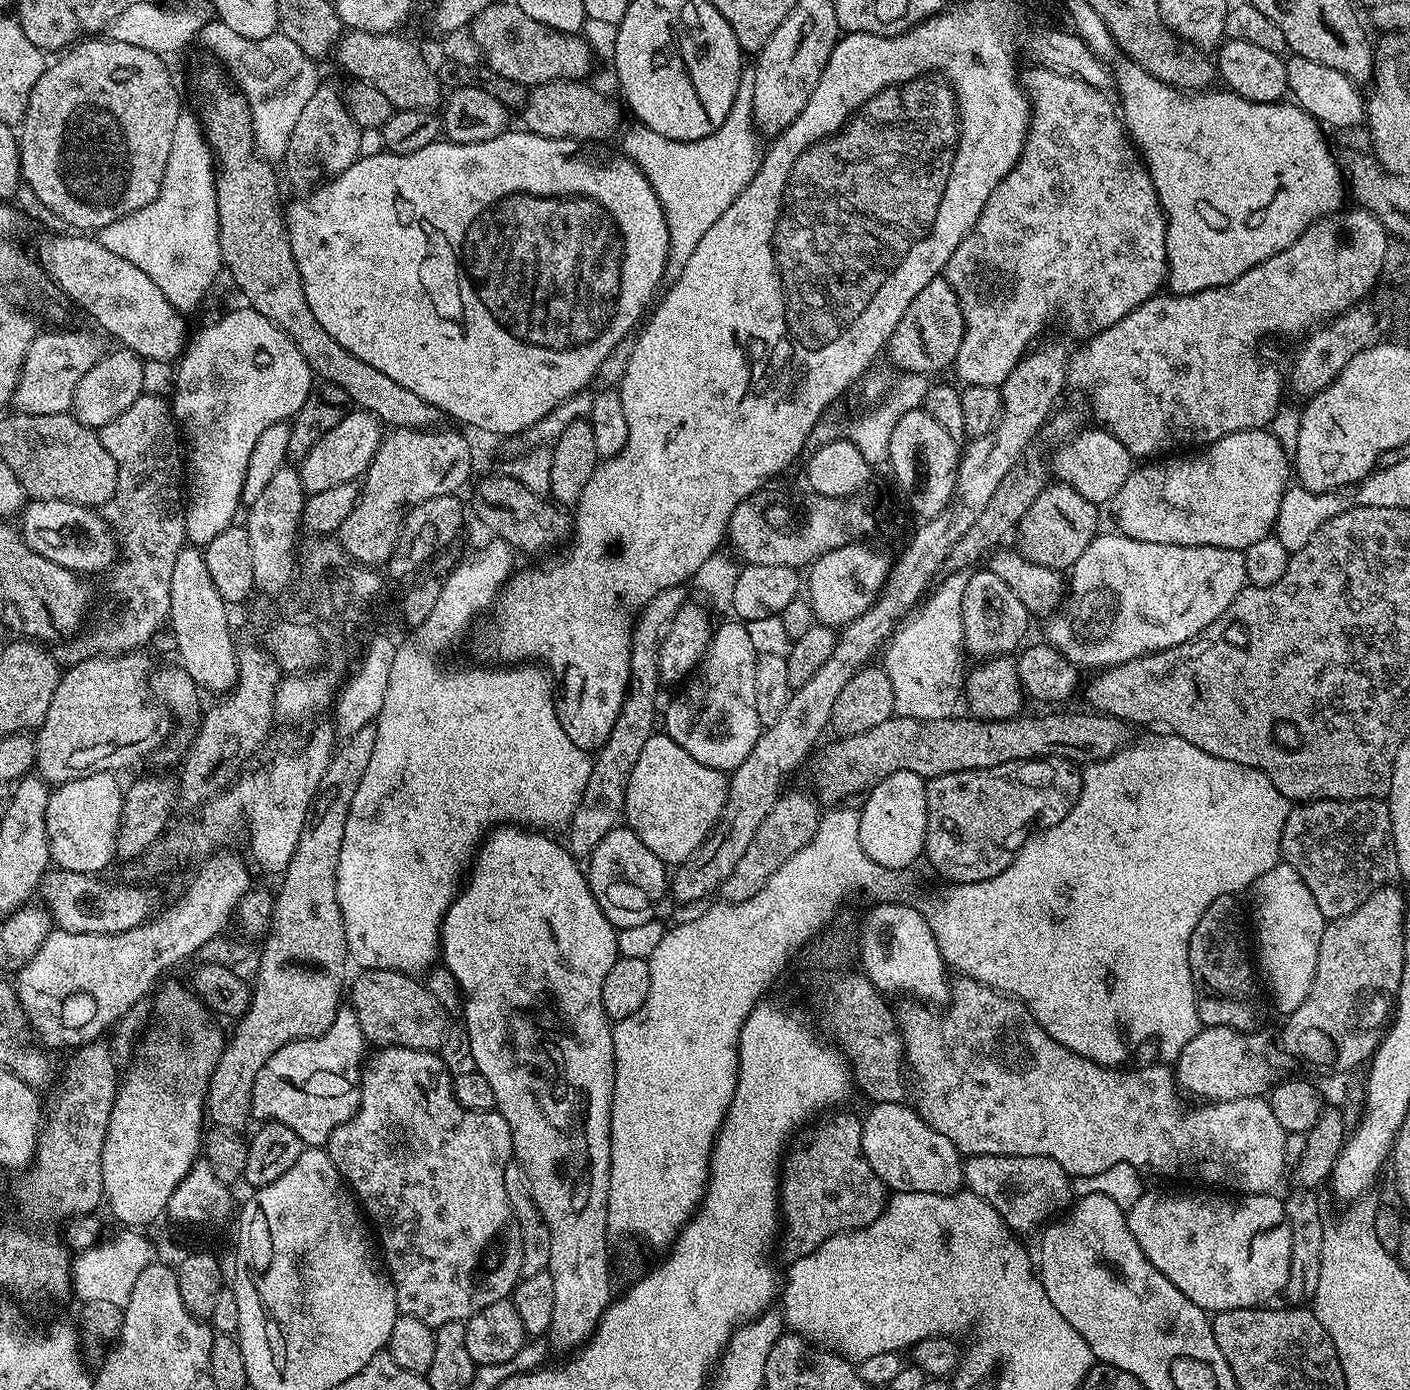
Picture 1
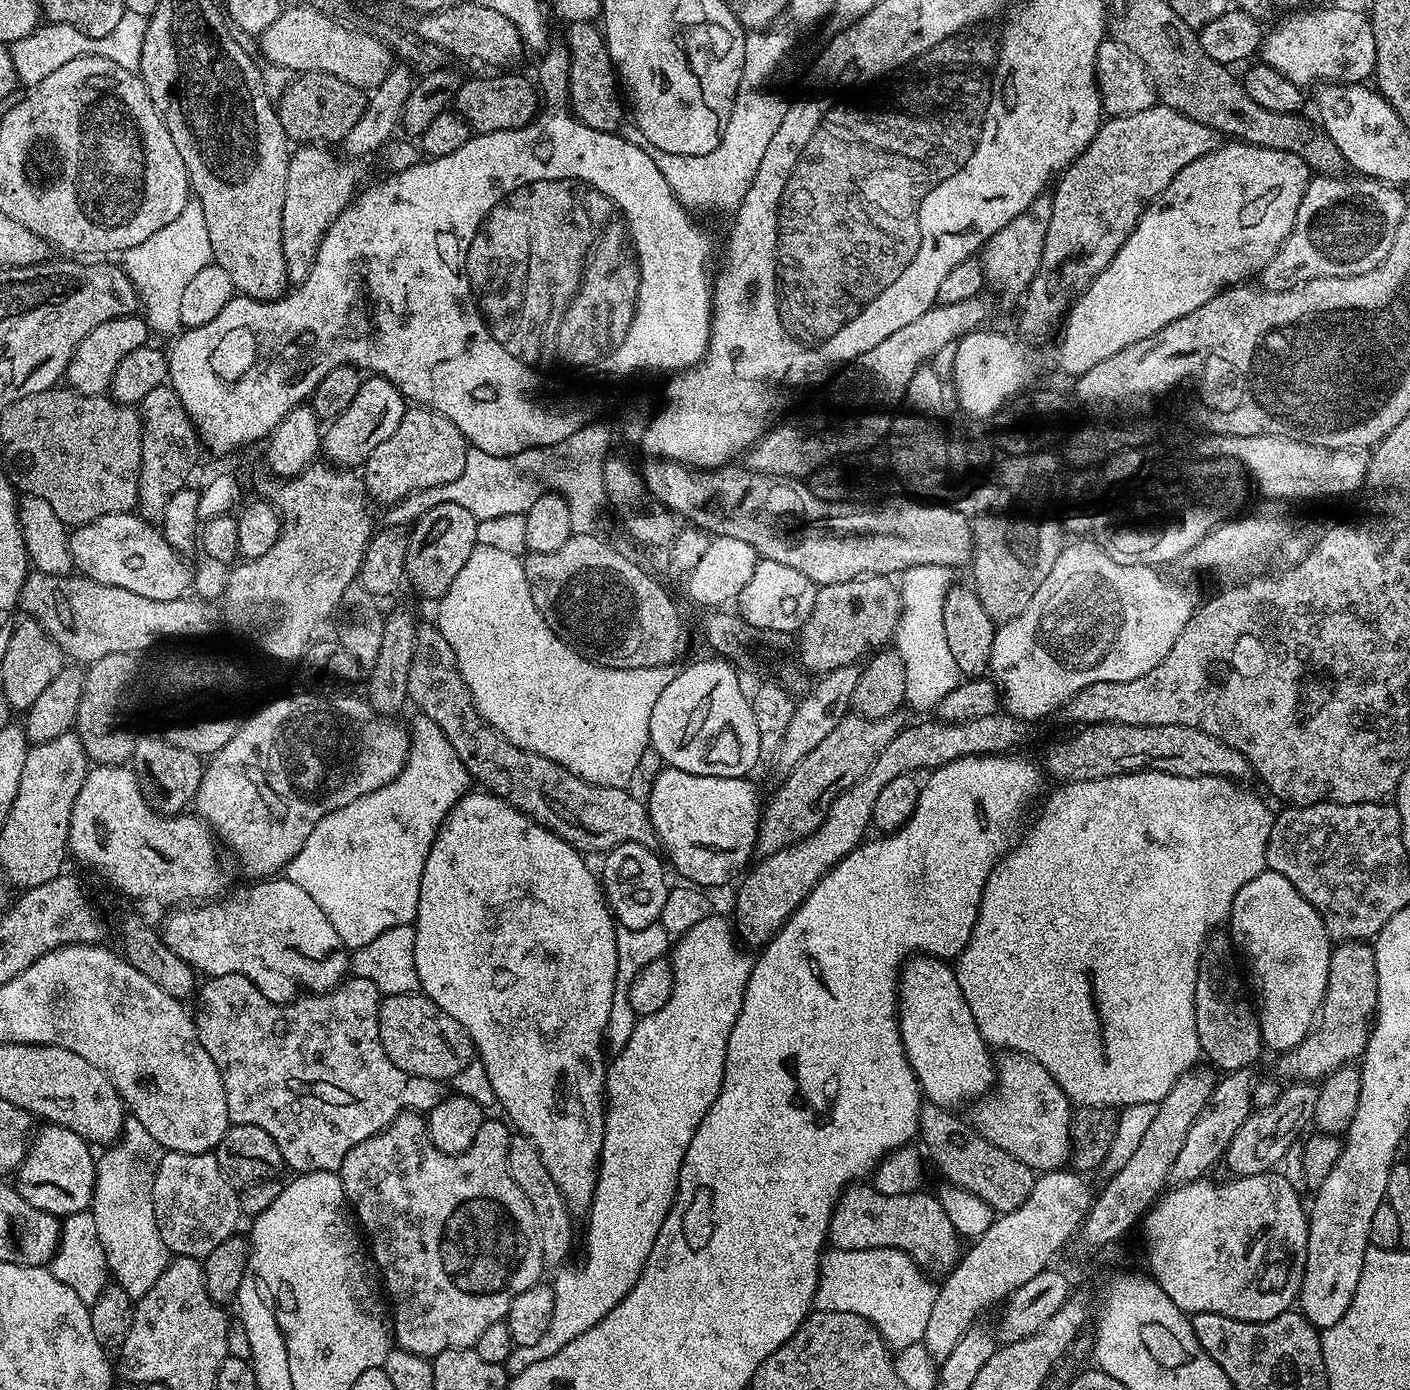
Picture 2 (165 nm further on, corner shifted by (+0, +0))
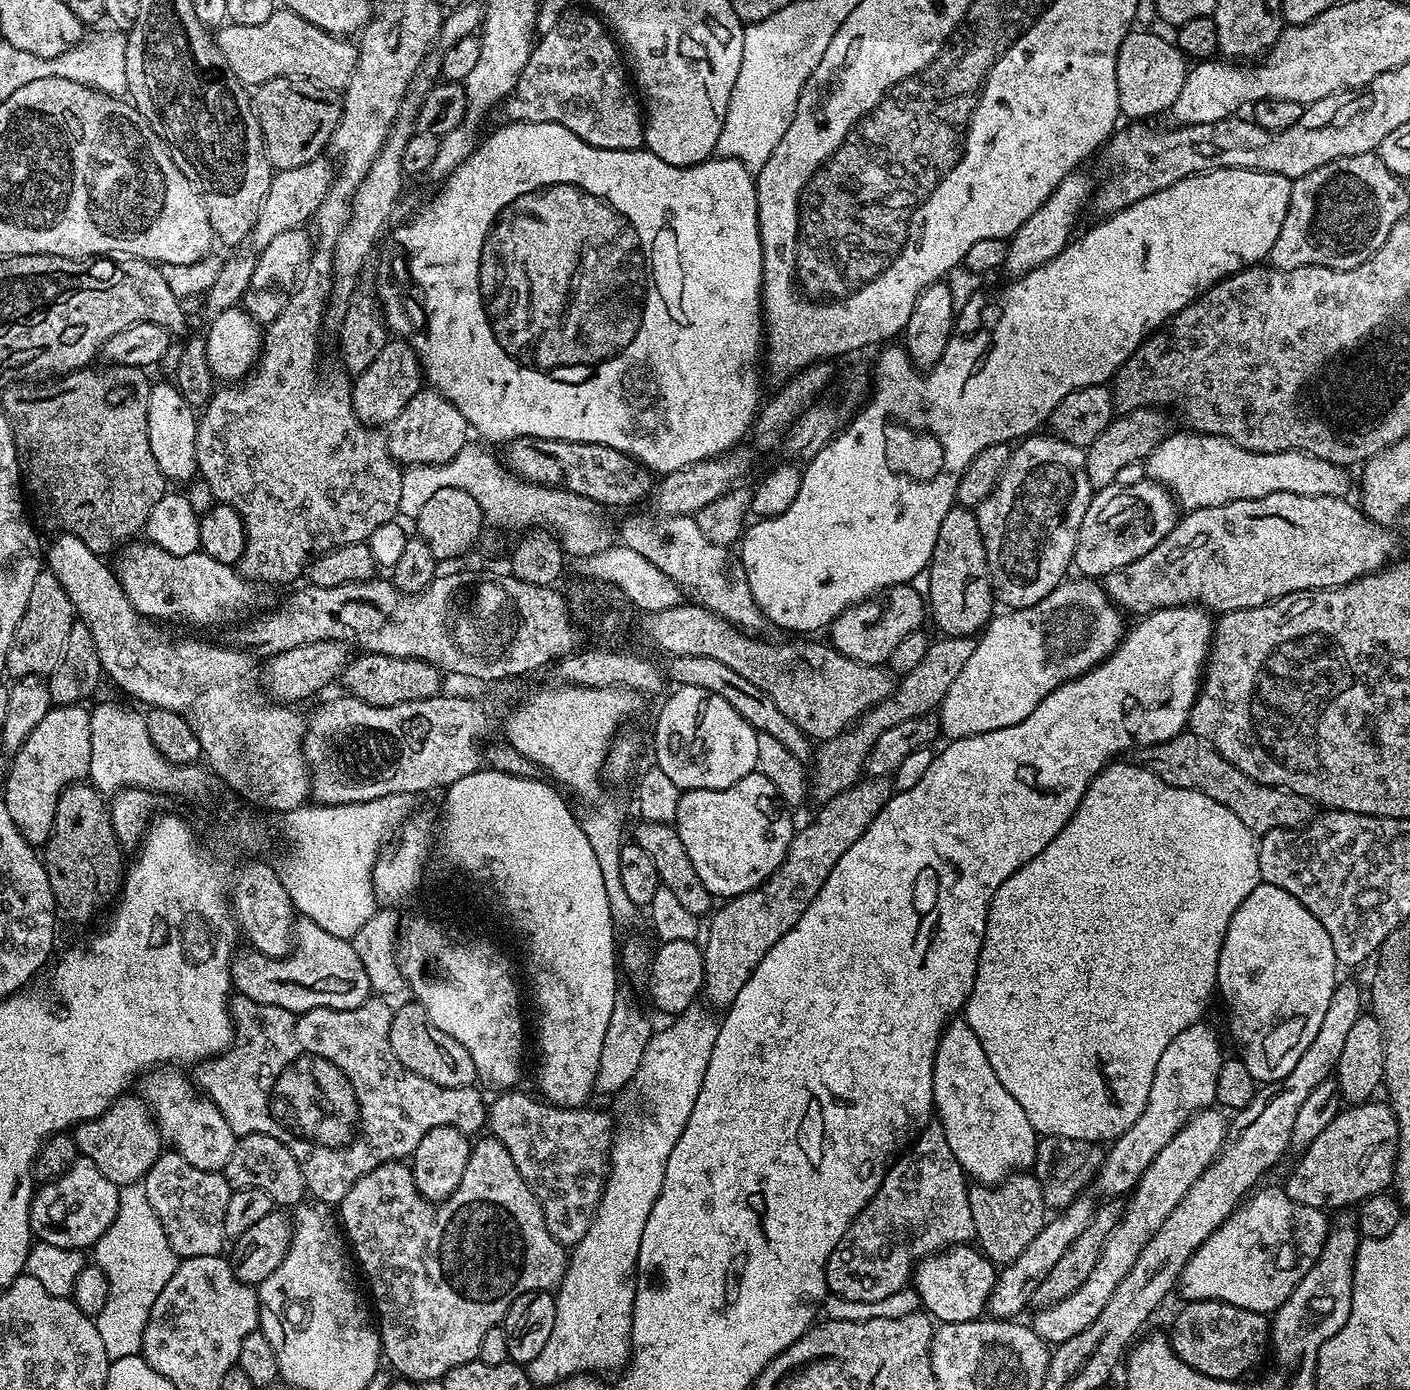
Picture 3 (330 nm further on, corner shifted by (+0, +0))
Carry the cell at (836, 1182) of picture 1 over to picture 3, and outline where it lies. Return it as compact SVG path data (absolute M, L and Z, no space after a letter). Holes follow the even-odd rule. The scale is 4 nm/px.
M957 1246L947 1249L946 1254L928 1256L917 1264L914 1291L920 1297L923 1311L927 1312L933 1321L940 1324L970 1322L985 1315L997 1275L997 1265L993 1264L979 1247Z

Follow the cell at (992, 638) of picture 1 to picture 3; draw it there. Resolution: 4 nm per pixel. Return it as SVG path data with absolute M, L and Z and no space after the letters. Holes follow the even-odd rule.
M1033 434L1011 449L1008 465L1000 475L995 490L975 509L995 595L999 603L1001 600L1004 606L1012 610L1029 608L1042 602L1042 598L1046 598L1046 594L1050 594L1069 575L1073 567L1072 555L1076 549L1078 530L1094 495L1085 449L1051 434L1040 435L1044 434Z

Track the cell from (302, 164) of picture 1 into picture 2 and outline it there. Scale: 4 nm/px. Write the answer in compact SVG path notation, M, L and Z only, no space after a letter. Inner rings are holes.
M316 142L297 149L288 157L286 202L282 202L282 258L286 258L286 274L292 286L301 284L308 277L326 230L358 192L351 166L343 164L332 153L335 151Z

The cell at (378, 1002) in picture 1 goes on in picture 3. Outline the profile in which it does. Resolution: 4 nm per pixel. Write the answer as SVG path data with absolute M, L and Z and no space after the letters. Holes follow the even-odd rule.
M409 1002L393 1011L390 1022L390 1046L398 1062L402 1062L406 1070L438 1086L466 1086L477 1083L474 1062L470 1062L470 1054L466 1054L466 1046L458 1046L458 1042L454 1042L450 1034L438 1030L438 1026L430 1022L426 1010L420 1004Z

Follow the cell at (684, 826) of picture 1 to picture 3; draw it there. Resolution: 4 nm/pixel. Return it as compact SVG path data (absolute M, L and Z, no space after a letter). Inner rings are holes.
M757 770L723 790L689 788L681 791L674 827L678 838L682 838L682 846L686 846L686 854L690 854L690 862L694 862L698 878L702 878L702 886L706 886L713 897L731 898L759 888L784 861L794 835L792 816L787 811L791 812L778 794L774 782Z

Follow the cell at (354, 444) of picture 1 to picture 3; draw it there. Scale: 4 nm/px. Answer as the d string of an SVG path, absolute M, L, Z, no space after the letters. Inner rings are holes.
M389 339L388 344L382 346L378 358L352 380L354 410L363 424L387 426L394 418L398 418L398 414L402 414L406 402L410 402L410 398L414 398L421 387L422 369L416 351L405 340Z

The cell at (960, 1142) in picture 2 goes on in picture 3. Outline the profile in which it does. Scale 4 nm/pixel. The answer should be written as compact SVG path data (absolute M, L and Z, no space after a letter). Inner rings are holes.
M1025 1170L1008 1176L1002 1183L989 1186L979 1182L968 1189L970 1212L974 1214L975 1239L978 1247L993 1264L1003 1266L1014 1262L1046 1223L1042 1186L1031 1171Z

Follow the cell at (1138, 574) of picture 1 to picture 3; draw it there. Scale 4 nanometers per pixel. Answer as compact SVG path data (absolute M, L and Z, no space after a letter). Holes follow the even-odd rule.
M1092 578L1072 579L1065 579L1050 594L1046 594L1042 602L1029 608L1004 610L1001 616L1000 613L993 615L988 621L976 640L974 654L970 654L962 670L958 670L958 678L954 678L950 690L946 690L946 698L940 703L938 719L945 741L1002 730L1030 718L1046 694L1103 664L1105 658L1120 645L1126 635L1125 613L1112 603L1103 583Z

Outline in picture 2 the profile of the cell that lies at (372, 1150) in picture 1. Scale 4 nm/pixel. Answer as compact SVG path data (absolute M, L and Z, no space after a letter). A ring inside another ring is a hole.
M405 1110L393 1124L386 1126L378 1134L366 1138L366 1142L354 1146L354 1150L350 1150L350 1154L346 1154L340 1167L338 1175L344 1187L344 1193L349 1205L354 1209L354 1216L359 1227L370 1245L371 1259L382 1277L382 1284L386 1289L387 1299L390 1301L390 1323L395 1343L419 1356L431 1358L442 1354L442 1350L451 1348L475 1349L479 1336L489 1326L494 1326L494 1322L504 1320L510 1310L510 1302L514 1302L514 1298L518 1298L518 1294L522 1294L522 1290L530 1290L530 1286L541 1283L543 1276L540 1275L546 1271L540 1245L540 1230L536 1227L536 1215L530 1206L530 1198L526 1198L526 1194L522 1194L518 1182L514 1182L514 1178L510 1178L508 1169L510 1128L503 1119L500 1120L485 1119L473 1144L464 1152L451 1156L448 1153L440 1152L432 1145L428 1139L428 1126L425 1117Z

